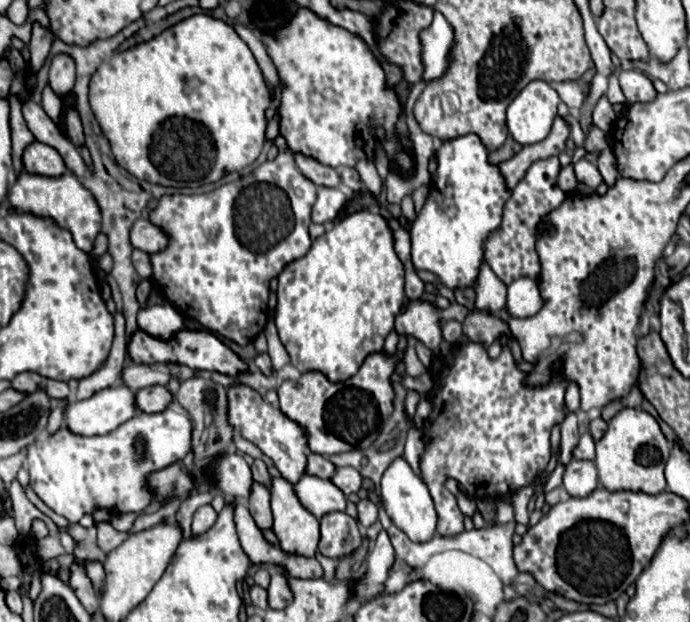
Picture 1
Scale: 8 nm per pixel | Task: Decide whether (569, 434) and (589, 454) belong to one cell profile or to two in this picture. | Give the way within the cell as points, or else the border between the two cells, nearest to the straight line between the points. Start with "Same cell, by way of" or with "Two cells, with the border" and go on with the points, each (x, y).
Two cells, with the border (572, 459), (573, 448), (575, 448), (575, 446), (578, 444), (582, 432)

